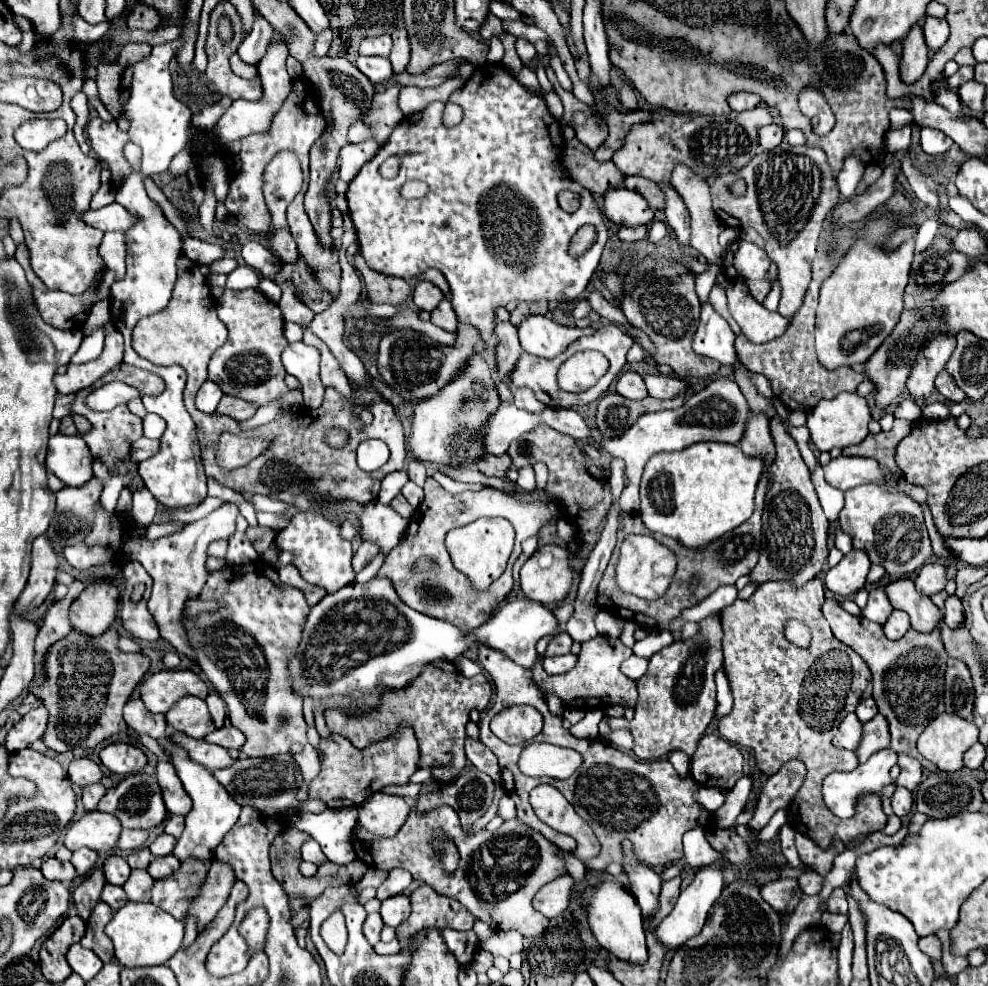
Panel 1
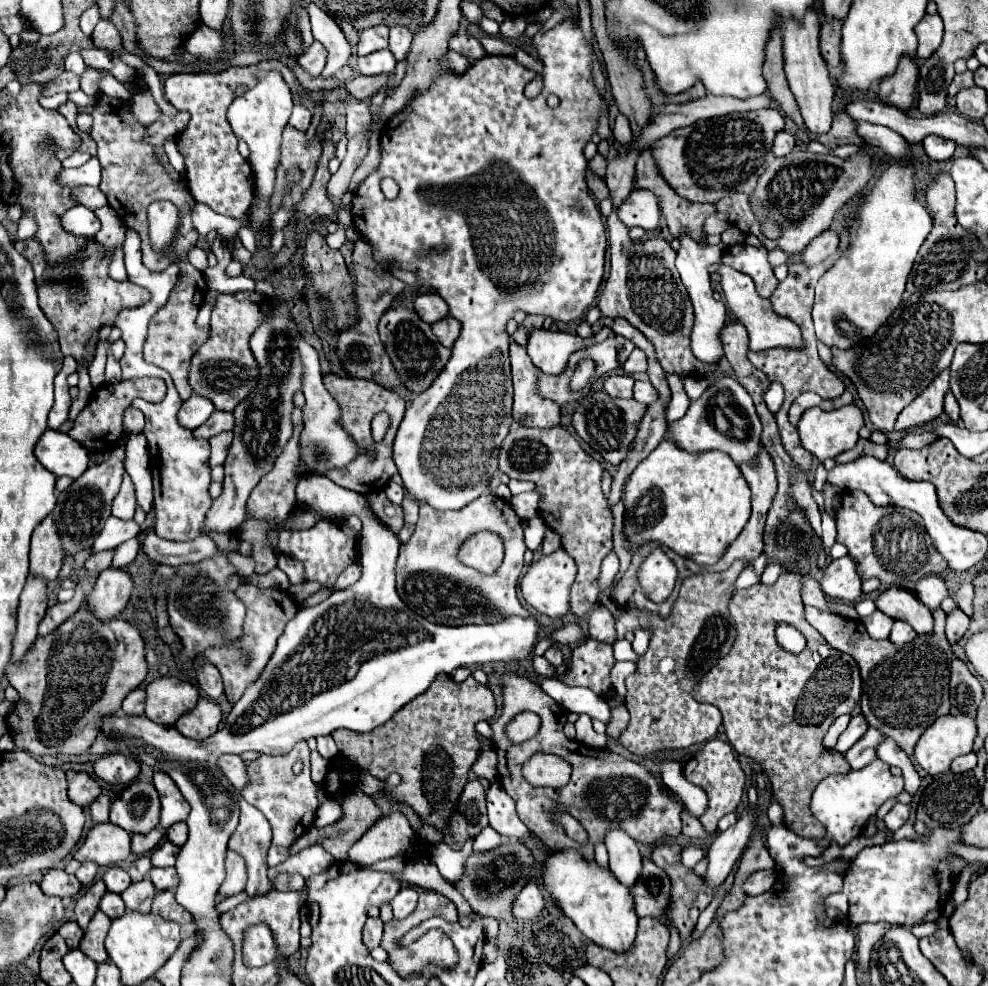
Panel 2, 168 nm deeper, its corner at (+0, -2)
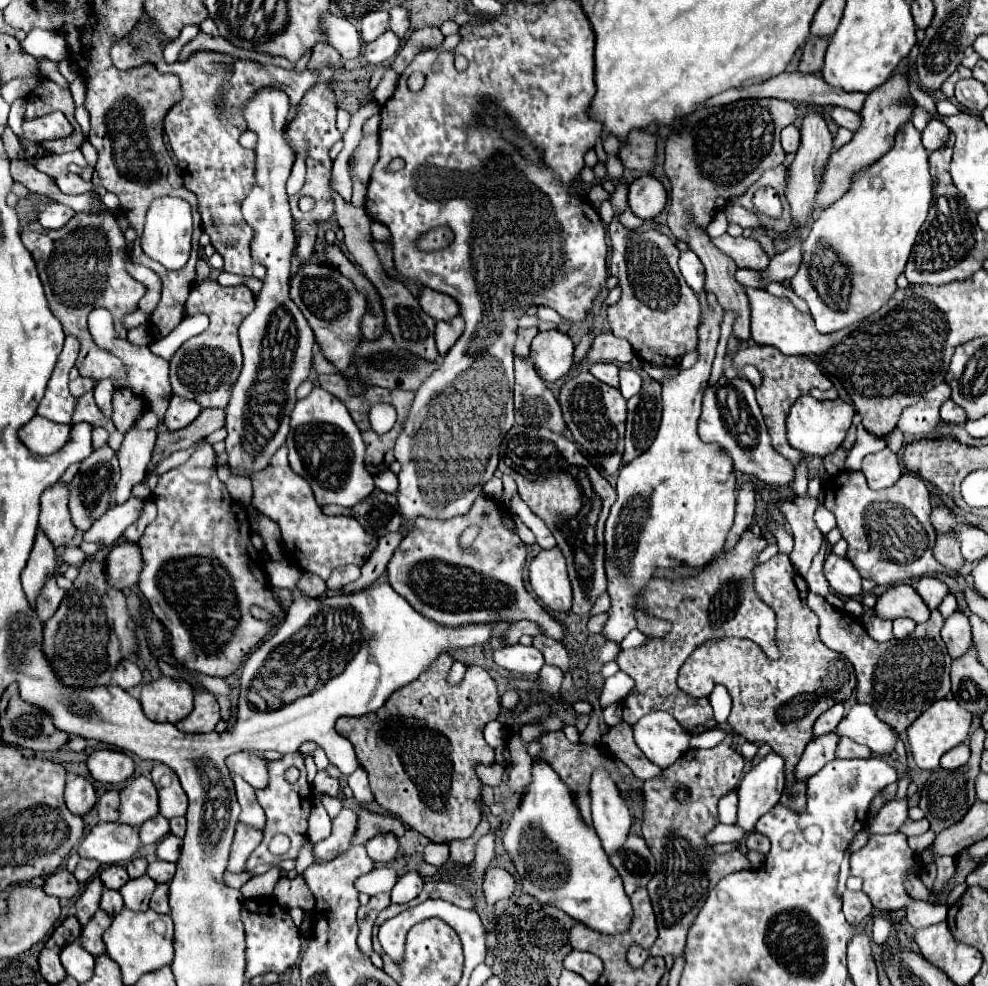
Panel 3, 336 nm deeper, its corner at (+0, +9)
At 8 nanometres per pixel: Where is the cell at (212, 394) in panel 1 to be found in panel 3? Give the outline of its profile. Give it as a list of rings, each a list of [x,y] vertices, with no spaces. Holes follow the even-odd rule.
[[[174,395],[164,421],[170,431],[178,431],[178,429],[190,425],[200,415],[200,411],[202,411],[202,407],[194,399],[184,399],[184,397]]]

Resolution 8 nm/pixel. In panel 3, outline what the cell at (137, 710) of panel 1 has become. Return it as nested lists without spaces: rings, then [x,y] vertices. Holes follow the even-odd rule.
[[[124,661],[118,665],[116,673],[114,673],[114,683],[120,685],[124,691],[132,691],[136,685],[140,685],[142,681],[142,671],[138,669],[138,665],[134,661]]]

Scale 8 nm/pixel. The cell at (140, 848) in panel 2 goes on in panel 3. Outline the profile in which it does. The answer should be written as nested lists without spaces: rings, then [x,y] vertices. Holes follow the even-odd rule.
[[[156,815],[156,817],[148,819],[148,821],[140,827],[140,841],[142,841],[144,845],[148,845],[148,843],[158,843],[168,831],[170,831],[168,819],[162,817],[162,815]]]

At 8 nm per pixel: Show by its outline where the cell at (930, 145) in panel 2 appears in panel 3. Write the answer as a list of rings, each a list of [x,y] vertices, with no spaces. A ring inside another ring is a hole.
[[[932,119],[926,125],[926,129],[922,131],[922,143],[928,151],[936,151],[936,149],[944,147],[948,137],[950,137],[950,129],[942,121],[936,121],[936,119]]]

